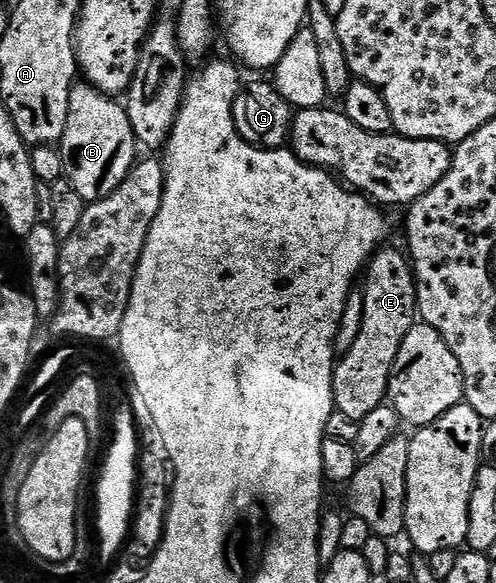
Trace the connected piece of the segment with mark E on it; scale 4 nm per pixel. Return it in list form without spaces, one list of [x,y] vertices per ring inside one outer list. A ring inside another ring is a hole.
[[[385,249],[374,252],[364,274],[362,327],[358,338],[349,351],[336,362],[333,370],[333,404],[336,412],[341,413],[352,423],[360,423],[364,417],[371,415],[380,405],[386,404],[389,391],[389,376],[393,370],[395,359],[399,355],[399,347],[403,347],[403,339],[407,331],[411,331],[418,320],[417,312],[417,279],[410,258],[397,249]]]

